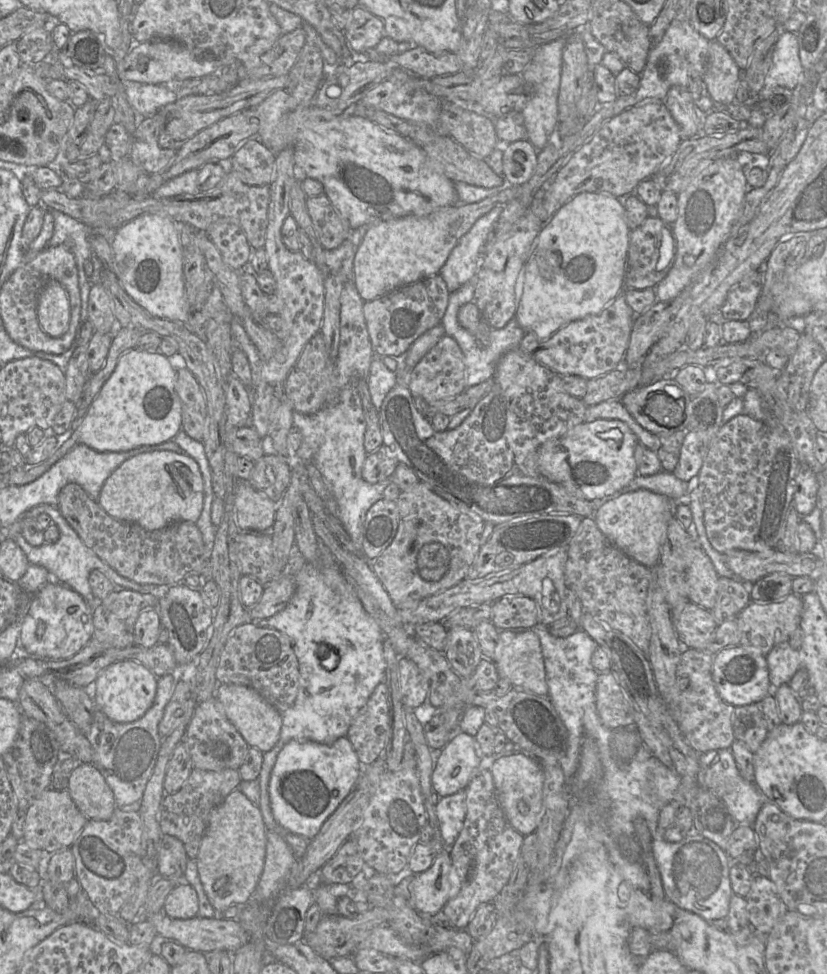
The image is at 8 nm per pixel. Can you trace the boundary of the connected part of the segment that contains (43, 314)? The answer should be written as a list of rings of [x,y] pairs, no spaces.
[[[50,280],[38,299],[37,316],[42,330],[52,337],[62,335],[70,321],[70,304],[64,287]]]

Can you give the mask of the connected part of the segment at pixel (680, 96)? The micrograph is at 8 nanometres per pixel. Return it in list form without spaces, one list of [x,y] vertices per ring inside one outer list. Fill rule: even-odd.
[[[672,86],[663,101],[677,123],[681,136],[690,139],[702,133],[703,116],[697,110],[686,87]]]

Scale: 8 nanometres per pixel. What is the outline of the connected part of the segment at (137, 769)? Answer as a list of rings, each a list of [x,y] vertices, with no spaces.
[[[172,674],[158,677],[155,699],[152,706],[138,720],[130,723],[111,721],[101,710],[95,707],[93,722],[84,734],[93,750],[92,764],[104,777],[112,790],[116,806],[124,811],[137,811],[146,784],[153,772],[162,739],[158,733],[164,709],[171,699],[176,681]]]

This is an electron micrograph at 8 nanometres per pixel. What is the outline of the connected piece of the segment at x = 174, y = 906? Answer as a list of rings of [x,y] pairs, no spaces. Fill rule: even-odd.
[[[188,882],[178,883],[167,896],[163,911],[170,917],[189,919],[198,916],[199,901],[196,890]]]

